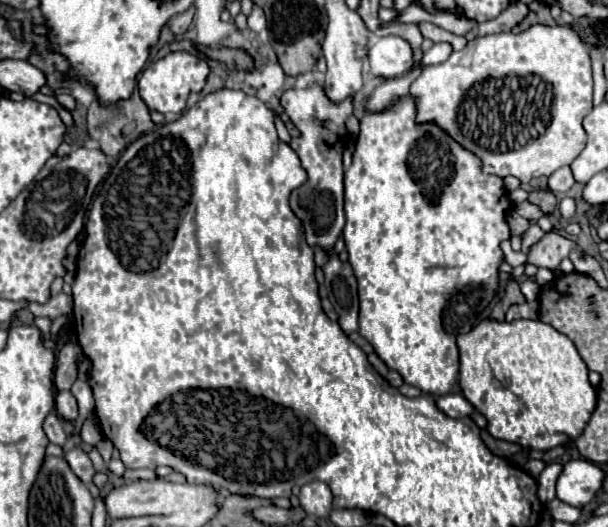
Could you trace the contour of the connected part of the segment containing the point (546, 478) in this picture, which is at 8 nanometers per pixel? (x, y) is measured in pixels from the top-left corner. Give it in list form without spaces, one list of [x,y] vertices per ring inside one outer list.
[[[551,463],[541,473],[541,477],[539,477],[539,499],[543,503],[549,503],[555,499],[555,483],[557,483],[557,477],[561,471],[563,471],[563,465]]]

